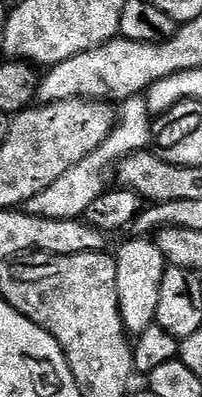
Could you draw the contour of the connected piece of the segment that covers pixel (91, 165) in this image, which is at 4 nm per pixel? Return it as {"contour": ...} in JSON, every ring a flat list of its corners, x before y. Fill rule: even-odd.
{"contour":[[134,96,131,100,121,101,116,120,113,131,96,151,88,154,84,162,76,162,72,170,60,174,60,178,56,178,56,182,52,182,48,190,36,194,36,198,32,198,25,204,24,211,33,216,61,220,76,220,85,217,88,206,92,206,96,198,100,198,108,191,109,184,106,183,112,180,118,165,137,152,147,151,156,136,156,124,153,124,149,106,142,96]]}

